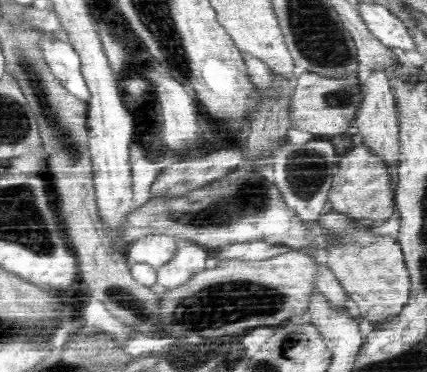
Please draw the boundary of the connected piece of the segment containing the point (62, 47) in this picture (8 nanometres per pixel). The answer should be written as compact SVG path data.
M39 40L39 51L56 80L81 101L90 99L90 92L82 75L80 56L71 41Z

